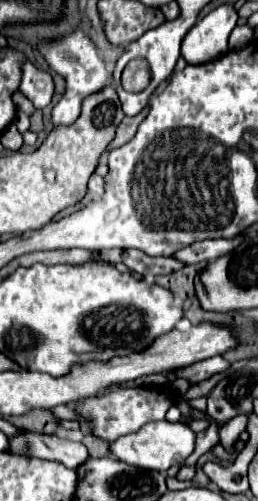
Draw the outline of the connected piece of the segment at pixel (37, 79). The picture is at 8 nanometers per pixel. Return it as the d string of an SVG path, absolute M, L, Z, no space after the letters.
M26 62L20 92L36 108L46 108L52 102L52 96L54 96L54 80L46 70L40 70L32 62Z

